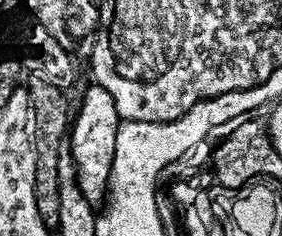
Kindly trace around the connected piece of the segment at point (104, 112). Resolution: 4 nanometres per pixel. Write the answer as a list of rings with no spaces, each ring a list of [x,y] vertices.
[[[95,82],[89,83],[89,88],[80,100],[80,109],[77,112],[75,109],[71,117],[70,135],[66,144],[71,148],[73,162],[76,164],[76,180],[90,205],[100,206],[105,203],[108,179],[114,162],[114,142],[118,138],[121,123],[118,110],[114,110],[114,98],[110,98],[108,91],[102,90],[102,86]]]

